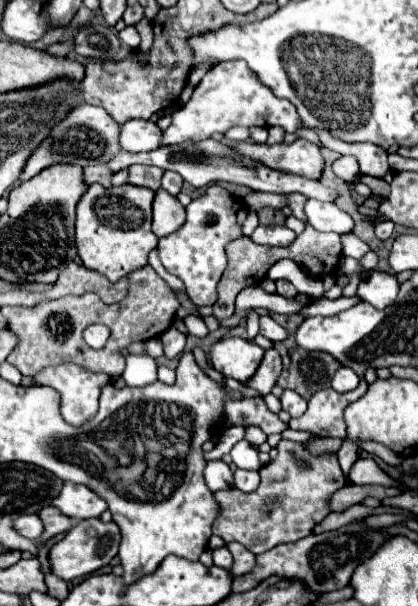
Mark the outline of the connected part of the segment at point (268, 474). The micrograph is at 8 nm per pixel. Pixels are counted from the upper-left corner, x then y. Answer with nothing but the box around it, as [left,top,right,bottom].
[213,440,347,554]

